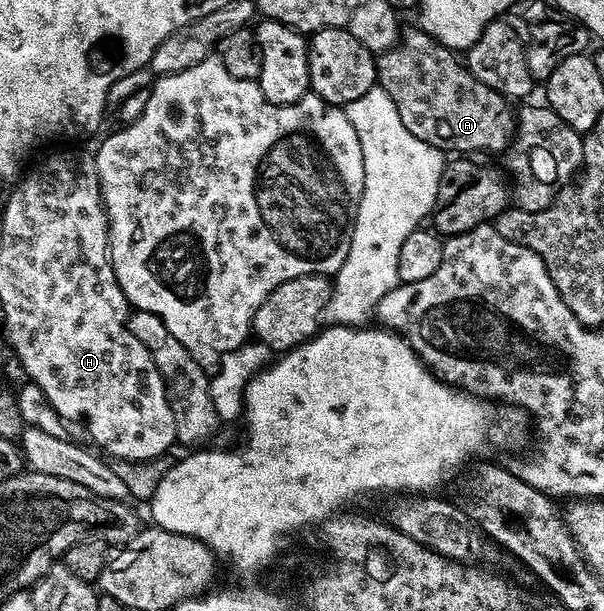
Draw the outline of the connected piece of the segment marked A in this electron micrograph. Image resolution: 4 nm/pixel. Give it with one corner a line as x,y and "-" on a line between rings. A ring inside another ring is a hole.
405,29
396,41
395,46
384,51
376,58
377,83
388,93
390,100
398,108
398,116
406,128
406,132
414,132
418,140
426,140
426,144
437,146
445,152
455,152
460,156
475,155
475,150
489,150
499,155
507,150
508,143
514,134
514,110
511,110
509,99
494,88
482,84
468,71
467,65
460,62
455,53
430,37
425,30

